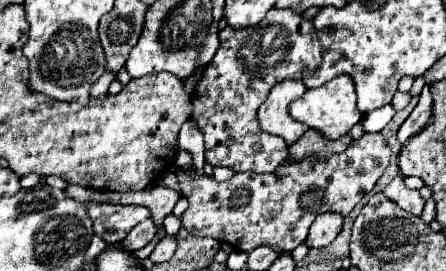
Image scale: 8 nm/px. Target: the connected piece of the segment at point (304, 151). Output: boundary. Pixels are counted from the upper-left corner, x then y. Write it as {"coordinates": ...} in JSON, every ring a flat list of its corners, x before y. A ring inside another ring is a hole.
{"coordinates":[[307,130,295,144,289,146,289,156,287,160,291,162,301,162,305,158,327,158,333,154,339,154,343,150,347,150,347,146,353,142,353,138,349,134,337,138,337,140,327,140,321,134,317,134,315,130]]}

